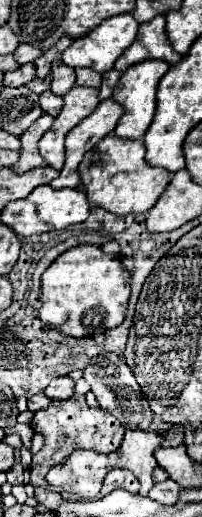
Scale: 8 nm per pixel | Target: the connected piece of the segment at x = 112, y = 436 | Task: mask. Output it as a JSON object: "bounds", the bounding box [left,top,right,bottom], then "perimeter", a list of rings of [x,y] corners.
{"bounds":[30,394,124,488],"perimeter":[[[74,394],[68,400],[52,400],[46,410],[40,410],[34,414],[30,426],[36,434],[44,436],[44,446],[40,452],[32,456],[32,466],[30,466],[30,482],[32,486],[40,486],[40,488],[48,488],[48,482],[46,482],[48,470],[54,466],[60,466],[74,450],[114,452],[118,450],[124,438],[124,428],[122,424],[118,424],[118,420],[112,414],[106,414],[100,408],[90,408],[84,396],[78,396],[78,394]]]}

